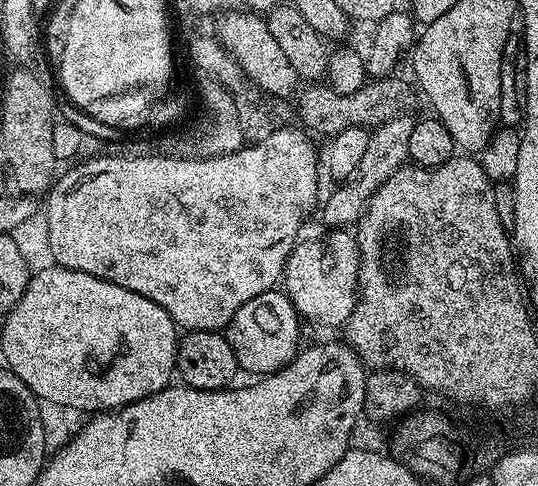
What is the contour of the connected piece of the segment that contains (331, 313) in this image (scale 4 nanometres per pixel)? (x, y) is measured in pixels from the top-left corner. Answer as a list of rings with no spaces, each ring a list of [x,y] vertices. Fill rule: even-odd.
[[[342,228],[329,231],[326,242],[299,241],[288,256],[280,279],[284,293],[299,319],[318,326],[345,327],[358,303],[358,240]],[[286,285],[286,286],[285,286]]]

